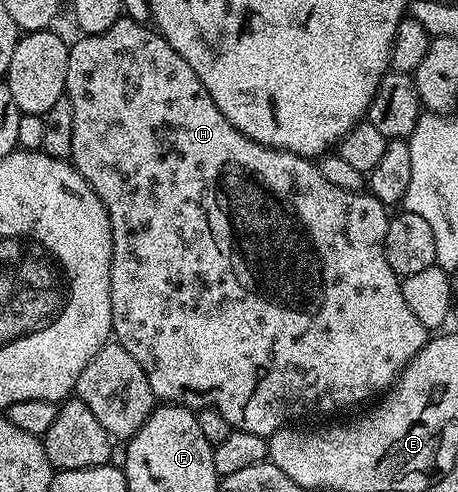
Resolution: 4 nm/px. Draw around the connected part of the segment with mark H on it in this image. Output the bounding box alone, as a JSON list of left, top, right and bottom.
[65,17,428,437]

